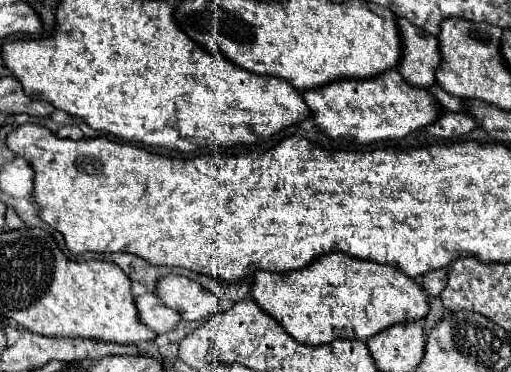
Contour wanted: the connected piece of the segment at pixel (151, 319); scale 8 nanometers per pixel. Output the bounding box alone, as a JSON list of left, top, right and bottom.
[136,293,180,333]

